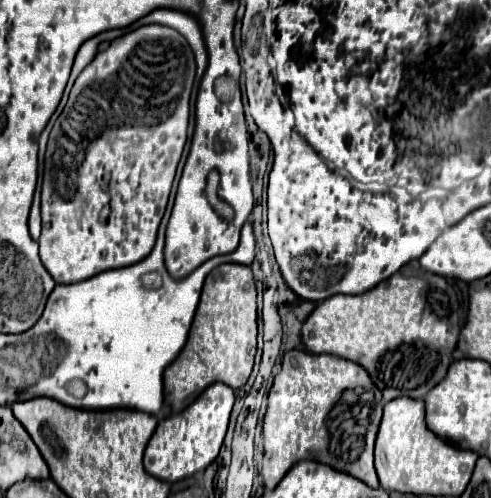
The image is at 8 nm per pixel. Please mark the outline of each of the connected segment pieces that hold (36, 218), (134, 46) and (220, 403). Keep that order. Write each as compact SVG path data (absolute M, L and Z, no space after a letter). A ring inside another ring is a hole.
M38 200L32 204L32 210L30 210L30 236L34 240L38 240L38 236L40 236L40 204L38 204Z
M150 24L150 26L140 26L128 34L112 40L108 50L96 54L96 58L76 78L72 92L70 92L70 98L68 98L68 104L66 104L62 116L58 116L58 120L50 132L50 142L48 142L46 162L44 162L44 182L42 182L42 236L38 240L40 242L40 260L58 284L82 282L86 278L96 276L98 272L136 264L152 252L154 242L156 242L156 232L158 232L160 220L162 220L166 204L168 204L168 194L170 194L170 186L172 186L172 180L176 174L176 166L180 162L180 156L182 156L182 150L186 144L188 114L190 114L188 102L190 102L194 76L196 76L194 54L192 54L192 48L188 46L186 38L180 32L176 32L174 28ZM116 181L122 183L123 187L120 190L118 190ZM104 206L110 206L110 214L108 214L106 222L100 222L100 210Z
M216 382L208 386L198 396L198 400L192 402L186 410L162 420L154 430L144 452L146 472L152 474L154 478L176 482L210 466L216 460L220 446L224 442L232 406L234 406L234 390L222 382Z

